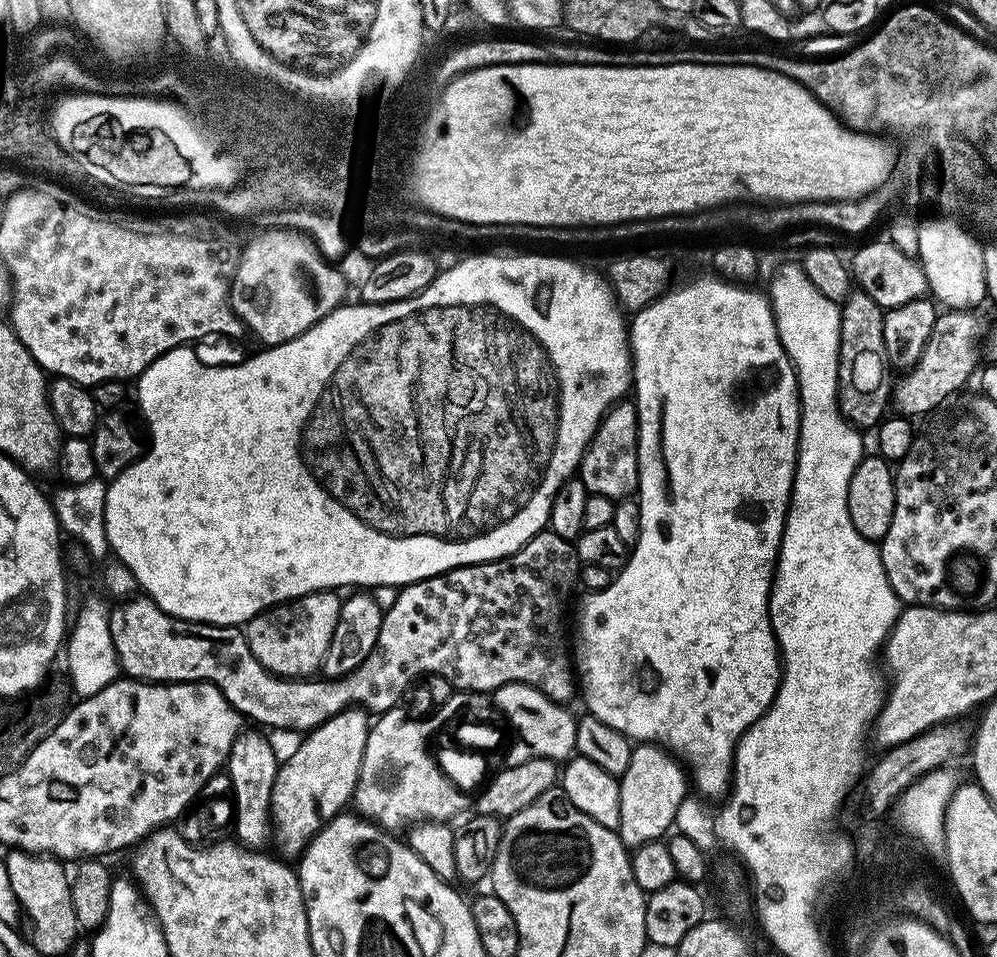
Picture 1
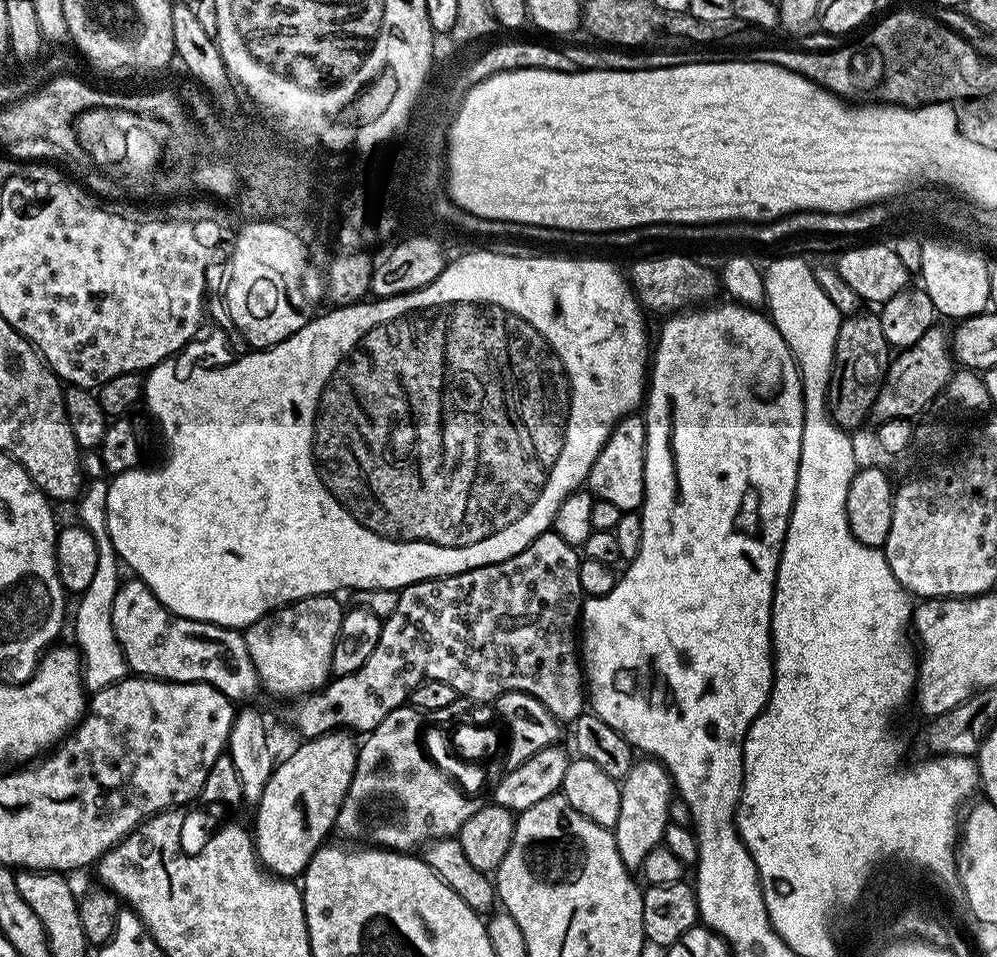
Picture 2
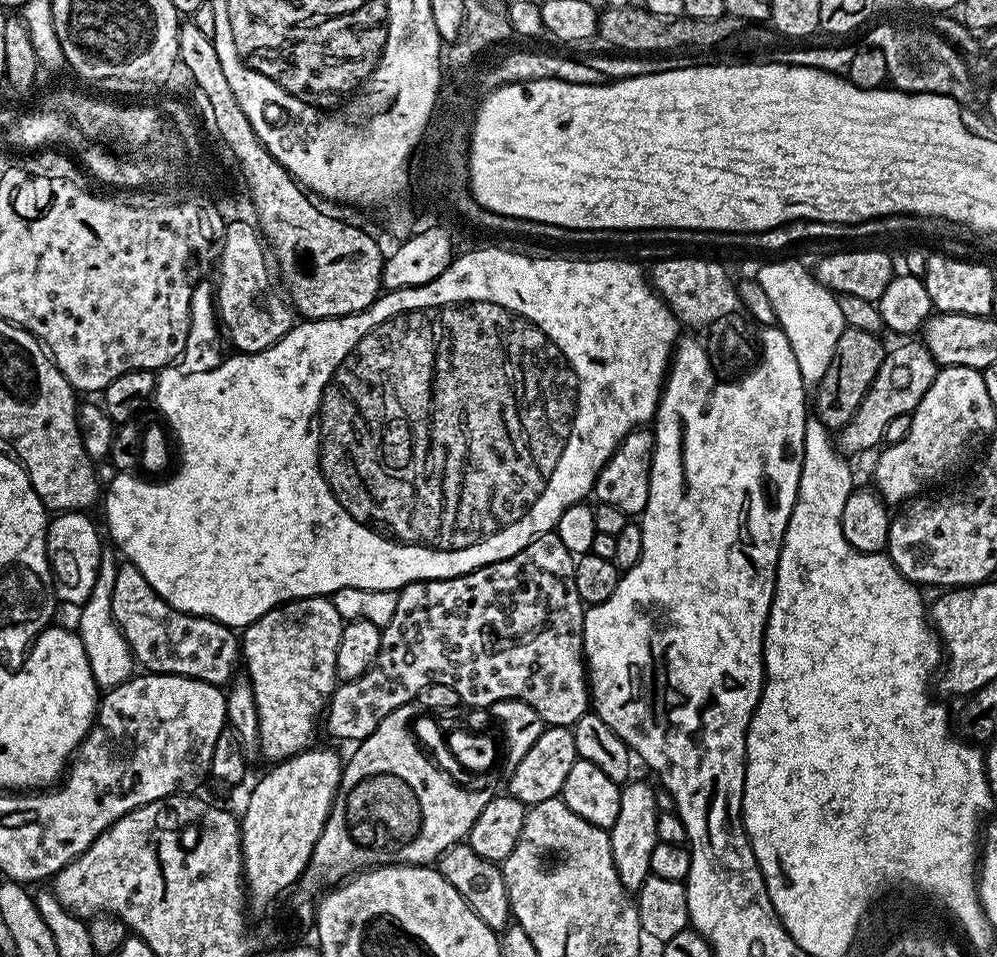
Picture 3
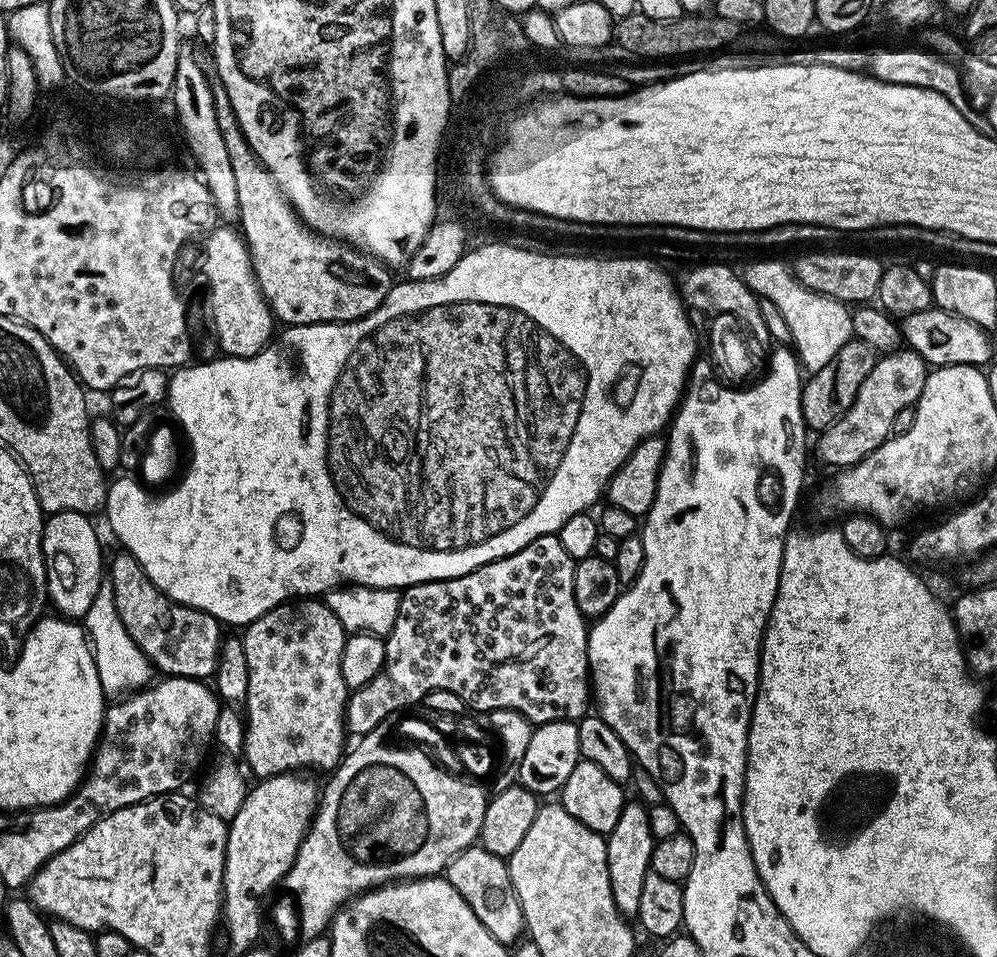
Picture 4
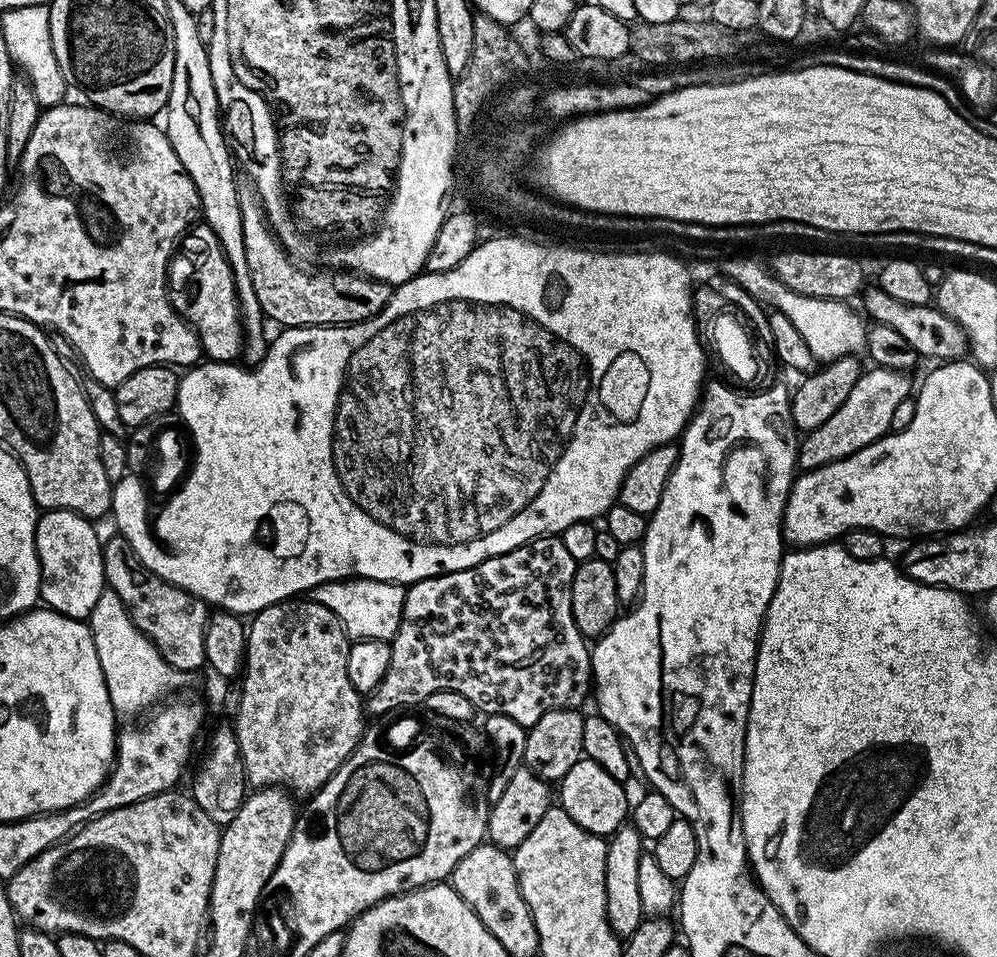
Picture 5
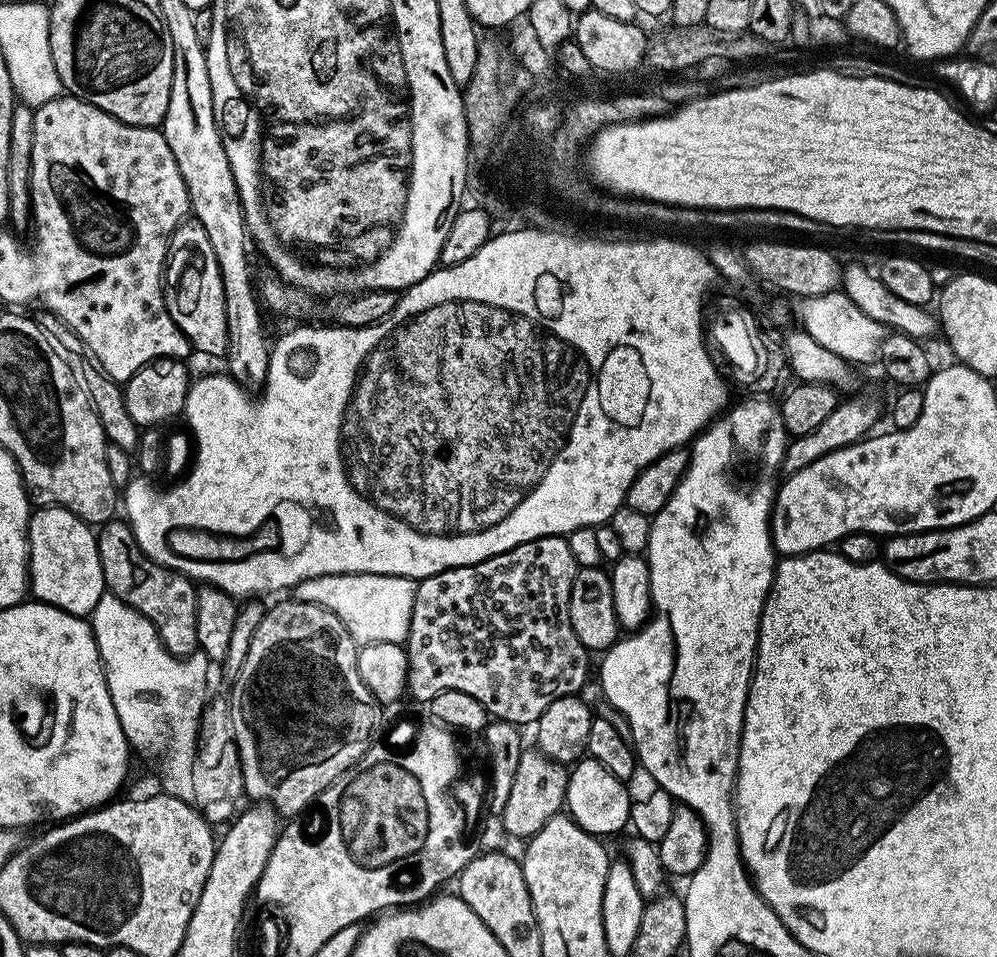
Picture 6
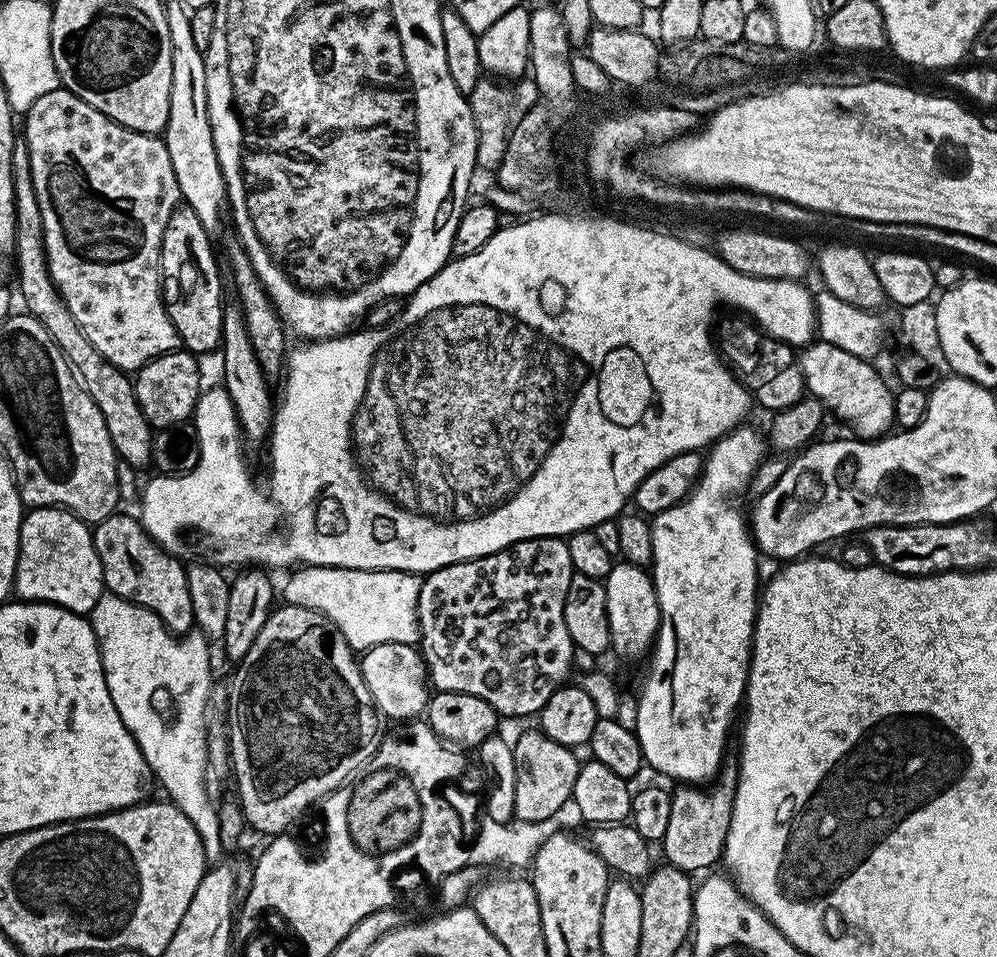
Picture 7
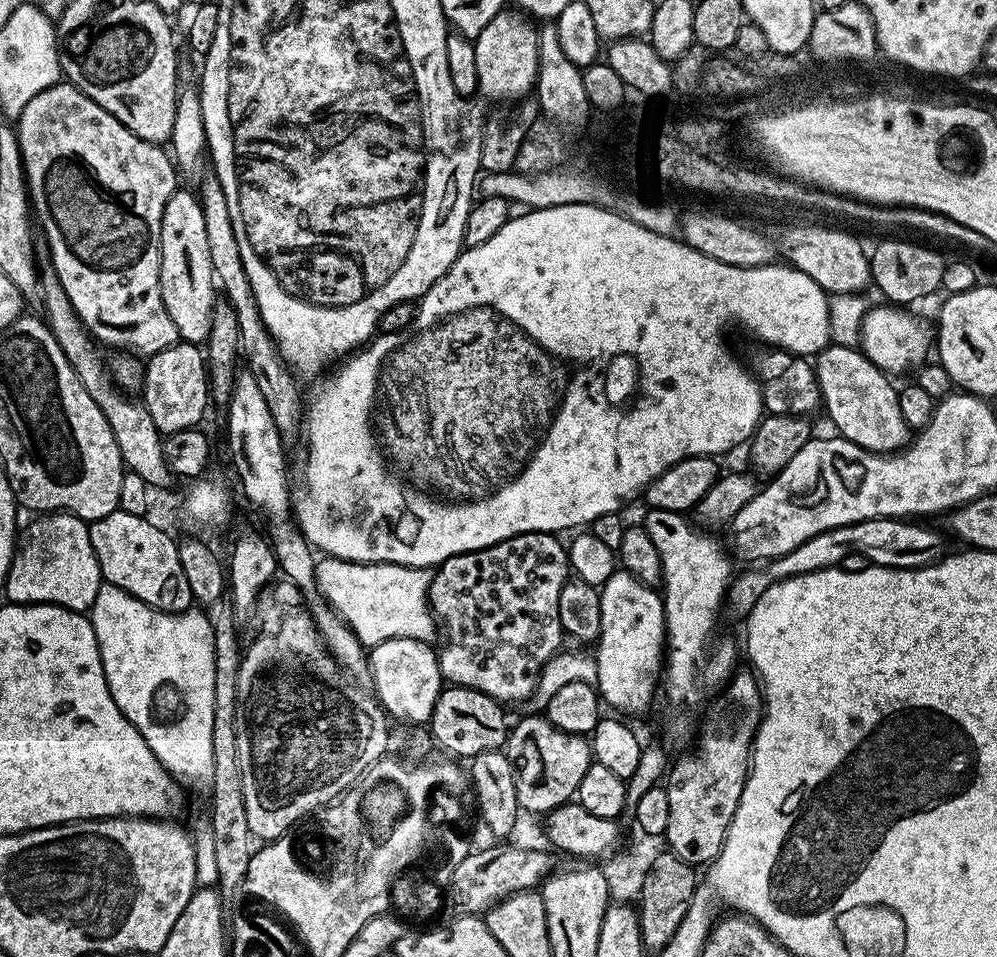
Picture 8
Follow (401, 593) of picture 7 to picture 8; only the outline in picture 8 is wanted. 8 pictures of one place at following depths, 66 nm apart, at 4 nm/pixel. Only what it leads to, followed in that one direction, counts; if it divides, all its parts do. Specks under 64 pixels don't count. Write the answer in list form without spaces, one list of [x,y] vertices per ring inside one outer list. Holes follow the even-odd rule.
[[[320,558],[316,562],[316,588],[325,596],[327,607],[333,608],[352,627],[352,632],[365,646],[381,644],[390,638],[414,638],[425,642],[438,636],[438,620],[428,602],[432,572],[427,568],[411,568],[401,564],[352,564],[348,560]]]

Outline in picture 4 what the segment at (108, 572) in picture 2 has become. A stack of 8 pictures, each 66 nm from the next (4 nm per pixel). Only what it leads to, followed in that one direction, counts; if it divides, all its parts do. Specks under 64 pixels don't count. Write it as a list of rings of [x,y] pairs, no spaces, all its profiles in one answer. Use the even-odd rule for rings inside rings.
[[[111,583],[101,584],[94,602],[90,604],[88,612],[82,617],[82,624],[92,645],[92,654],[96,657],[98,678],[102,682],[105,697],[120,698],[153,683],[154,669],[151,662],[146,658],[146,654],[142,654],[134,638],[130,638],[126,626],[122,626],[122,618],[118,618]]]

